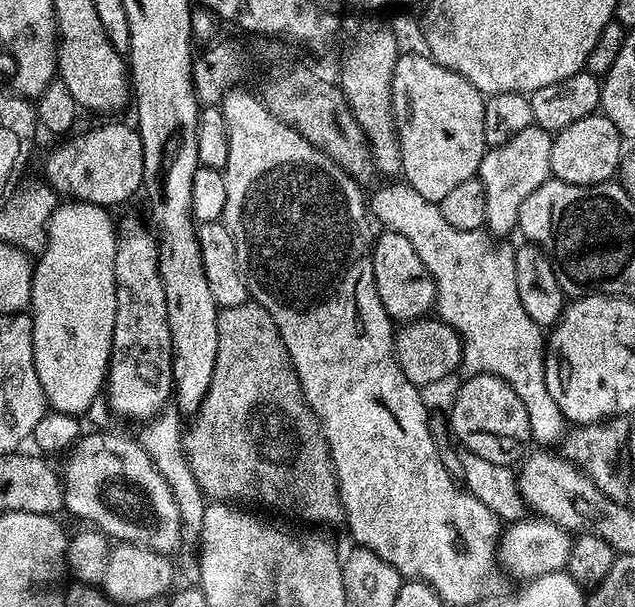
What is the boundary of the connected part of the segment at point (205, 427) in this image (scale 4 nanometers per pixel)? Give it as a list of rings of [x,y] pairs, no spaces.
[[[254,300],[245,301],[240,306],[220,309],[217,320],[217,364],[213,368],[213,380],[209,384],[209,392],[205,396],[201,408],[186,423],[183,431],[183,444],[187,448],[189,468],[193,468],[195,483],[208,499],[214,500],[216,503],[242,504],[247,508],[264,506],[267,510],[280,510],[283,514],[292,514],[293,517],[300,518],[303,522],[316,522],[315,526],[319,528],[344,521],[339,485],[331,463],[331,453],[329,444],[325,440],[323,426],[319,423],[319,418],[313,412],[313,408],[309,408],[309,404],[305,400],[299,377],[293,368],[289,352],[285,348],[285,340],[281,340],[281,332],[277,328],[277,324],[273,324],[273,316],[269,316],[269,312],[265,312],[265,308]]]

